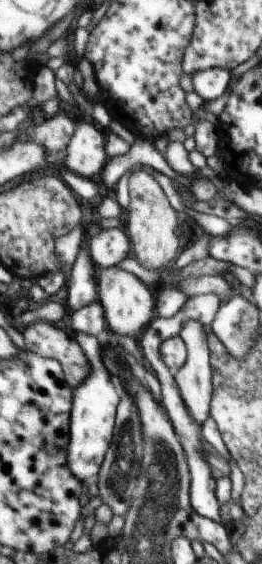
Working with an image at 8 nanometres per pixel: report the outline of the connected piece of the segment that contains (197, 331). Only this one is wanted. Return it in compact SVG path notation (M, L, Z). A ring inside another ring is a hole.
M189 319L189 321L185 321L185 325L181 325L181 331L178 335L183 339L185 347L187 347L187 361L177 373L174 373L175 383L179 387L179 395L181 395L185 407L189 411L189 415L199 425L202 425L210 416L211 399L213 399L213 375L209 345L207 345L207 333L205 333L201 321Z

